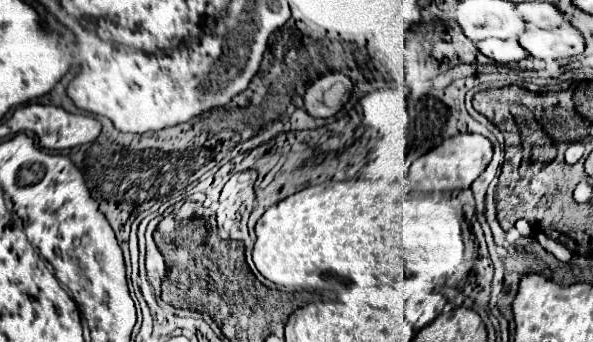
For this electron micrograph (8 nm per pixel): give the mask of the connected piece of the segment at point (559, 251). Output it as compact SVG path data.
M537 232L535 238L537 238L537 242L539 242L547 252L551 252L557 260L561 260L561 262L569 262L569 260L571 260L573 252L571 252L569 248L565 248L563 244L559 244L557 240L551 240L551 238L549 238L547 234L543 234L543 232Z

